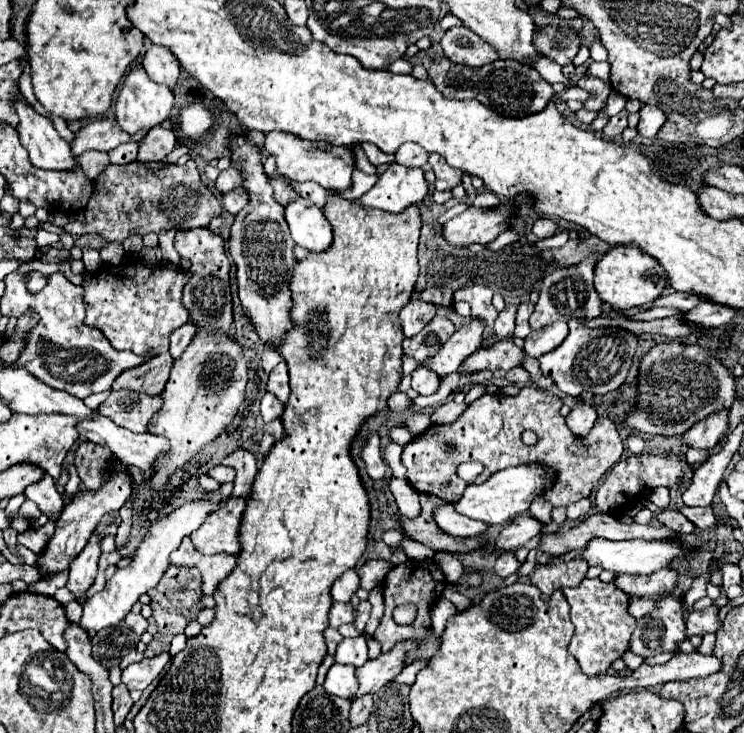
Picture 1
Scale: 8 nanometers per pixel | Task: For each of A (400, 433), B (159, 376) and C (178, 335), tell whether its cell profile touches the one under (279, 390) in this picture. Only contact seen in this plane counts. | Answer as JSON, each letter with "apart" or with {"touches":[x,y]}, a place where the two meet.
{"A":"apart","B":"apart","C":"apart"}

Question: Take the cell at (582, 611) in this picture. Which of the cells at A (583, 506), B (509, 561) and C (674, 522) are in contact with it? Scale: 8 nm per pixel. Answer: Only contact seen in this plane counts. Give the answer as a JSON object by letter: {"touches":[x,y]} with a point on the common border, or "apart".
{"A":"apart","B":"apart","C":"apart"}

